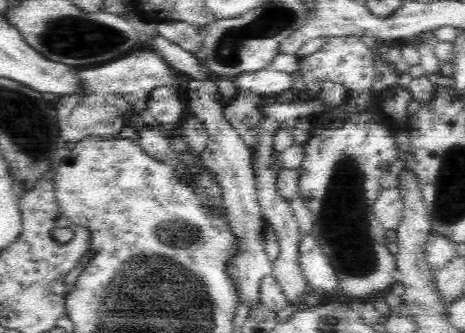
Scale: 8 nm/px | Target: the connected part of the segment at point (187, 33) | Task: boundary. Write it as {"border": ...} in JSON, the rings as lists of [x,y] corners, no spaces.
{"border":[[[166,21],[157,28],[159,35],[192,54],[200,52],[203,47],[204,39],[198,26],[185,21]]]}

